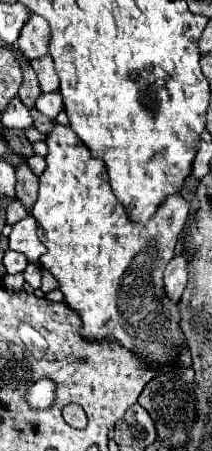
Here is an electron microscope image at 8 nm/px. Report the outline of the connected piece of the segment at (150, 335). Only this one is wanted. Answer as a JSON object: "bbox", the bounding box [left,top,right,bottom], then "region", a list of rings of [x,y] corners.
{"bbox":[31,123,189,369],"region":[[[55,123],[47,137],[47,147],[47,169],[39,175],[39,199],[31,209],[31,215],[37,219],[41,231],[39,241],[47,247],[39,263],[57,279],[59,291],[65,295],[63,303],[81,317],[83,329],[79,335],[83,341],[113,339],[117,345],[131,349],[131,353],[147,365],[153,365],[151,369],[171,367],[181,357],[187,343],[179,327],[179,305],[171,303],[165,293],[163,271],[175,255],[177,237],[189,215],[185,199],[179,195],[169,195],[147,223],[131,223],[123,205],[111,191],[105,163],[91,155],[71,127]]]}

